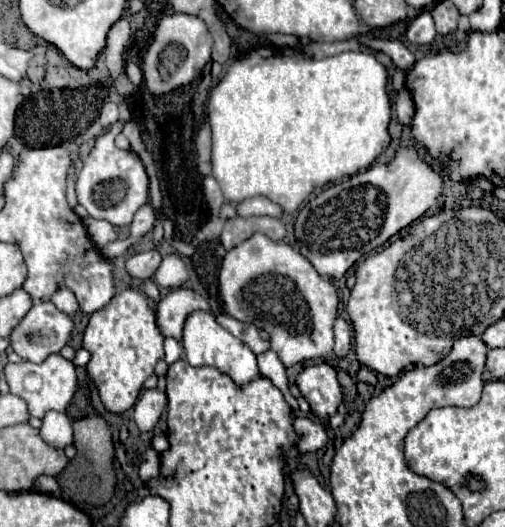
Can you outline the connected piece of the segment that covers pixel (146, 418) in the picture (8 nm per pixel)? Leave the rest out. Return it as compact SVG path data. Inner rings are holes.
M146 389L134 405L134 421L140 431L150 431L160 421L166 407L166 393L160 389Z

